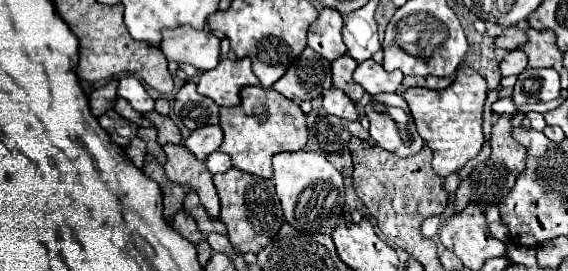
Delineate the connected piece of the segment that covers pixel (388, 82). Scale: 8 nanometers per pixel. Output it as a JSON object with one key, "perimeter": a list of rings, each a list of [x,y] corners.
{"perimeter":[[[373,59],[361,63],[355,73],[353,79],[369,93],[369,95],[379,95],[379,93],[399,93],[401,89],[401,79],[403,73],[399,71],[385,71],[383,65],[375,63]]]}

